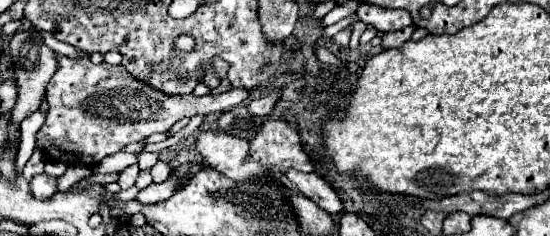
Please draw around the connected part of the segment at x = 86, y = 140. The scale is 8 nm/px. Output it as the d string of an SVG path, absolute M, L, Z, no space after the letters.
M58 55L58 71L46 88L49 105L46 123L36 133L36 147L52 161L66 165L98 165L104 157L122 151L132 141L144 141L152 133L168 131L178 119L224 113L242 103L250 93L230 89L222 95L166 95L138 79L122 65L94 65L88 57L70 59Z

